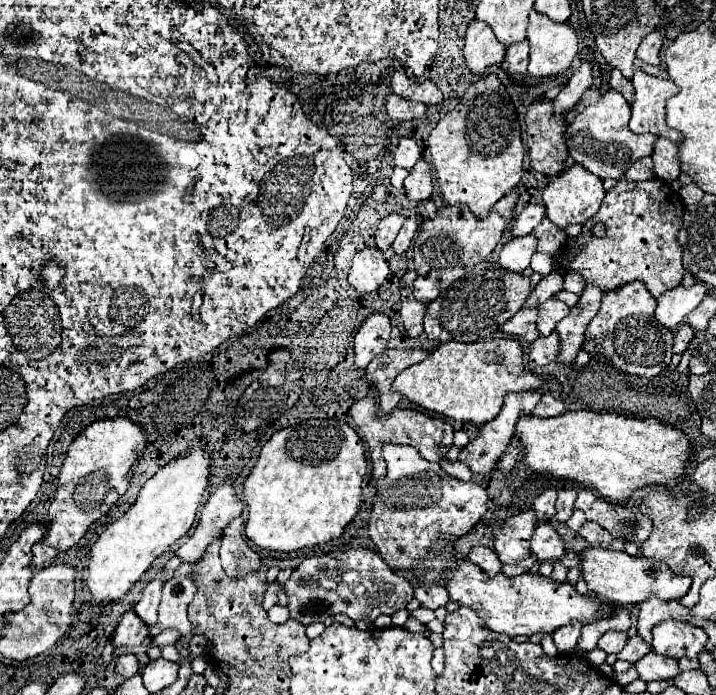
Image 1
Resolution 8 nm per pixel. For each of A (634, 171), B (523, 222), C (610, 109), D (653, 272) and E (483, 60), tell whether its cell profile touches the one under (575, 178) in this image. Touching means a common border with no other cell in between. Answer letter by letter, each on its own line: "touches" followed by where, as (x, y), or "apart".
A: apart
B: touches (544, 208)
C: touches (587, 169)
D: touches (596, 211)
E: apart

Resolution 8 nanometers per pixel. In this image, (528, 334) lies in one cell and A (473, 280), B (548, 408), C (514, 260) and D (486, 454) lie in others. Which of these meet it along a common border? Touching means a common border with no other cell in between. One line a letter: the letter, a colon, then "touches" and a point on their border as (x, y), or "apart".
A: touches (509, 318)
B: apart
C: apart
D: apart

